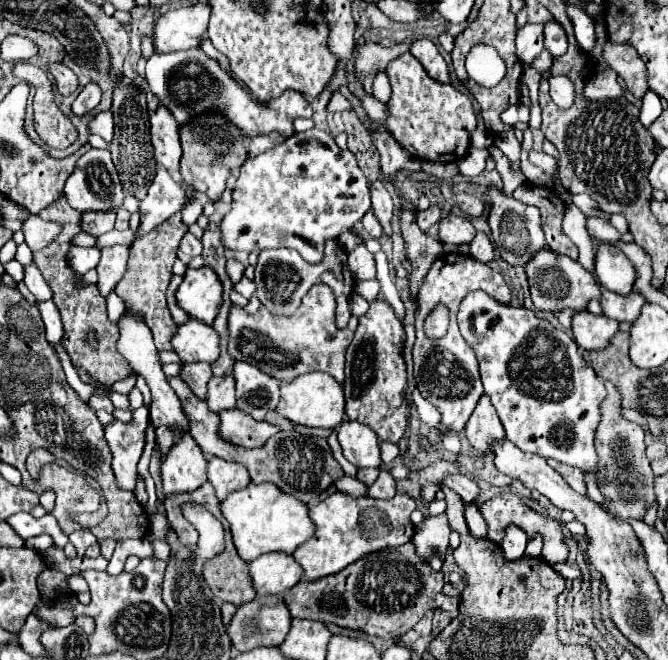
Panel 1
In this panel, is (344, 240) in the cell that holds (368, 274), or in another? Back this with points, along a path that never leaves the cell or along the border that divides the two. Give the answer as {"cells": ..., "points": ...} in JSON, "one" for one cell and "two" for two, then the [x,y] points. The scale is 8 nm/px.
{"cells":"two","points":[[348,253],[351,252],[351,250],[355,250],[355,248],[358,246],[358,243],[362,241]]}

